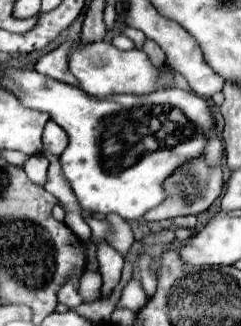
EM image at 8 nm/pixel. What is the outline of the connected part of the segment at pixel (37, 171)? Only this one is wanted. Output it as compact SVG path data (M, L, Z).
M33 155L23 163L25 173L31 177L31 181L35 181L39 185L43 185L47 181L47 167L49 167L49 161L41 155Z

